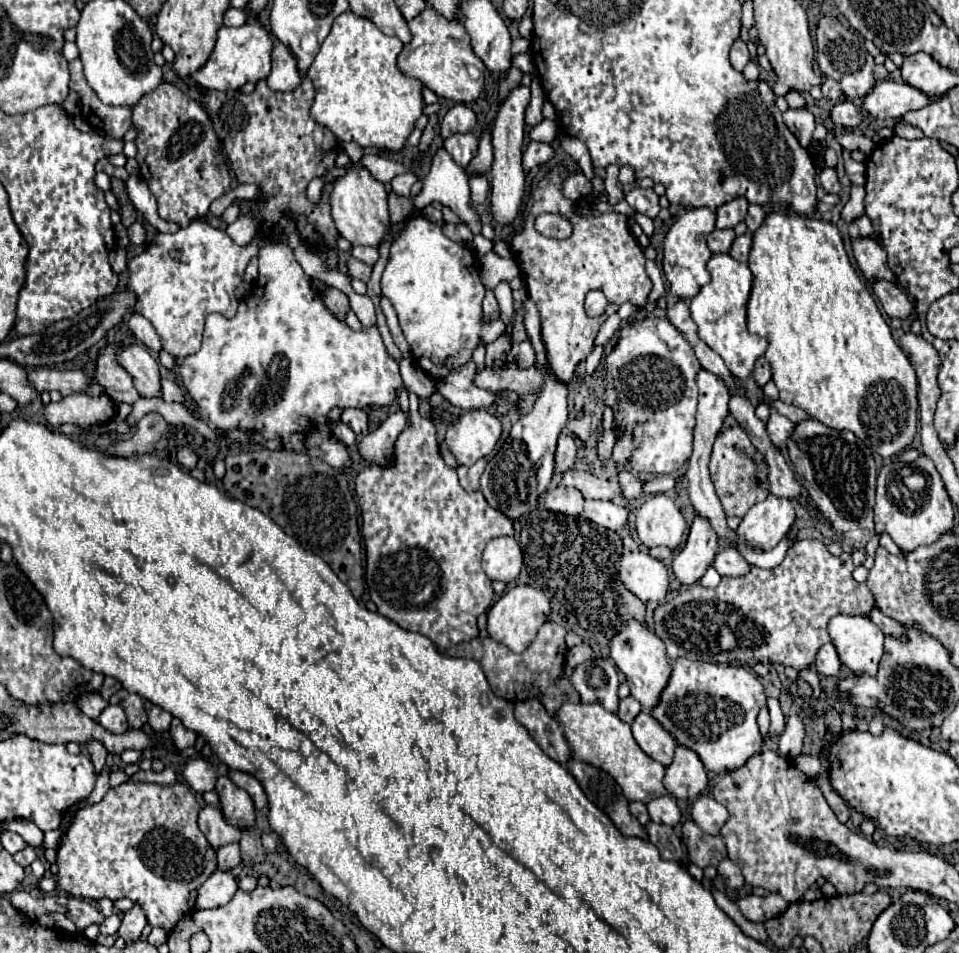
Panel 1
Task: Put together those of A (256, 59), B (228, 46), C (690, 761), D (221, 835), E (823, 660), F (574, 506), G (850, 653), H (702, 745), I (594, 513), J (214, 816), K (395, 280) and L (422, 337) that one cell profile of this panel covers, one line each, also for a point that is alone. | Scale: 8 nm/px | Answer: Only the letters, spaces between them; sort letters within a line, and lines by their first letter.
A B
C
D J
E
F
G
H
I
K L

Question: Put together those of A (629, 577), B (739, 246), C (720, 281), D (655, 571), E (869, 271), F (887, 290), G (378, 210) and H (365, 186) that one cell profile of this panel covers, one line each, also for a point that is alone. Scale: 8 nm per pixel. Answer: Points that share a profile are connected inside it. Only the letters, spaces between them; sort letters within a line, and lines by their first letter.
A D
B
C
E
F
G H

